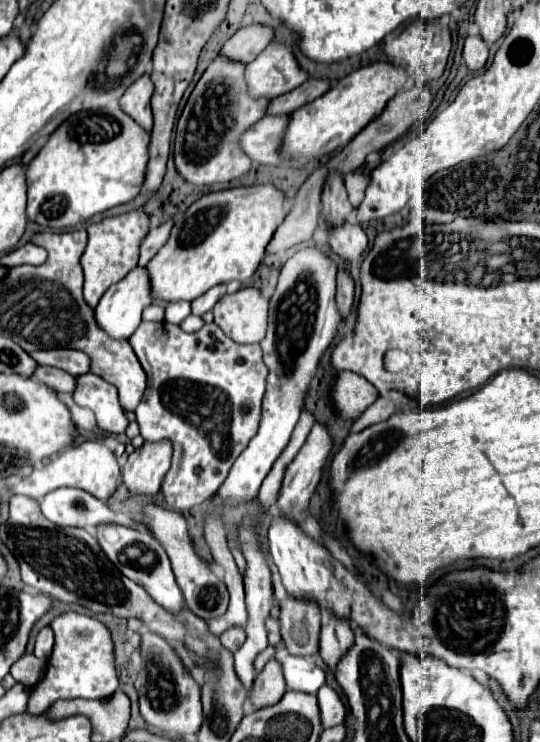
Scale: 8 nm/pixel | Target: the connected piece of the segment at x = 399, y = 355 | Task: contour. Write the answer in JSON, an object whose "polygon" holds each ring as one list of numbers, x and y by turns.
{"polygon":[[391,350,387,352,385,360,385,368,389,372,401,372,403,368,407,368,407,364,411,364,411,356,407,356,407,352,399,352,399,350]]}

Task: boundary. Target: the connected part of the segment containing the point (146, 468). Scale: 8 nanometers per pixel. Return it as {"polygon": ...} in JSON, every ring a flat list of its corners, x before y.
{"polygon":[[159,440,159,444,143,442,133,454,129,454,127,464,123,466,123,484,133,494,157,494,171,466,171,444]]}

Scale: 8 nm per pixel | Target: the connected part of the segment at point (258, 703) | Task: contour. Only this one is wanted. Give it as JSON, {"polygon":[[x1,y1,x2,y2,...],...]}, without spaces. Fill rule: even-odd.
{"polygon":[[269,660,265,668,259,672,259,676,253,682,253,688,249,692,249,700,255,708,267,708,271,704,277,704,285,692,285,680,283,672,277,660]]}

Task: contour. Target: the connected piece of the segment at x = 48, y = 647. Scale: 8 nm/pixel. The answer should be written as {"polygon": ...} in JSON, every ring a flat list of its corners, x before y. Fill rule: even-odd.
{"polygon":[[49,626,41,628,35,638,35,656,37,658,49,658,53,650,53,632]]}

